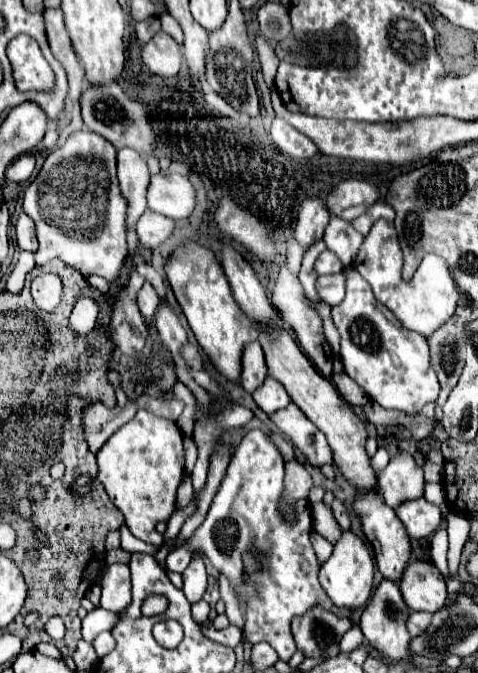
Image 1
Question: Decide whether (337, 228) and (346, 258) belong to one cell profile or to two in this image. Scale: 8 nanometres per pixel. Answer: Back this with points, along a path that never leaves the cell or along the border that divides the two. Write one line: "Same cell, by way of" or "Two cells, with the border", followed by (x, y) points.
Same cell, by way of (332, 241)

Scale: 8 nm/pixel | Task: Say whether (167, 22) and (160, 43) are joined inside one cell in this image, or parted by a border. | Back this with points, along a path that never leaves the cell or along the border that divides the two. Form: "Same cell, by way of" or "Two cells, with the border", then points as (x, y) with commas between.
Two cells, with the border (161, 31), (166, 32), (181, 47)

